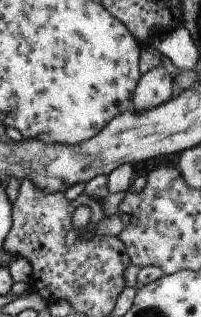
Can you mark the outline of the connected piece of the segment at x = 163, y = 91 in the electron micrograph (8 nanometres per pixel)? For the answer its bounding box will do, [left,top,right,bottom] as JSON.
[132,65,177,114]

